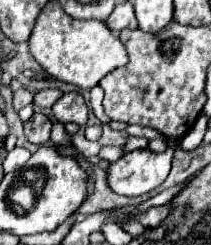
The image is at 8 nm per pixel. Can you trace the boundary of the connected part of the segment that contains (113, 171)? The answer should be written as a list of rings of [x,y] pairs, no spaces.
[[[173,148],[163,154],[151,150],[131,150],[117,162],[109,162],[107,184],[115,194],[141,196],[165,182],[171,170]]]

